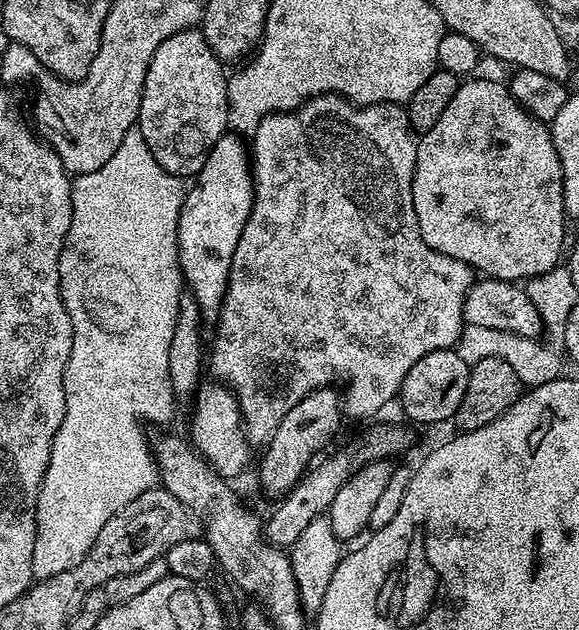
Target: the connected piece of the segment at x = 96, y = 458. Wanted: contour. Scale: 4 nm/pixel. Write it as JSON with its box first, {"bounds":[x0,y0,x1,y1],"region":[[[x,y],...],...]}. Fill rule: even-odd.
{"bounds":[33,127,185,579],"region":[[[138,127],[130,129],[121,139],[121,147],[113,151],[113,155],[97,171],[80,173],[71,182],[71,206],[73,215],[69,223],[67,238],[63,240],[63,250],[59,256],[59,290],[65,303],[65,311],[69,311],[69,319],[73,323],[73,351],[69,351],[69,363],[65,367],[65,419],[61,419],[61,427],[57,427],[57,435],[53,439],[53,451],[49,455],[49,467],[43,476],[39,488],[39,498],[35,508],[35,550],[33,551],[33,567],[35,577],[42,579],[61,575],[61,571],[69,571],[85,559],[89,547],[101,535],[101,527],[121,511],[137,495],[156,488],[159,481],[159,468],[155,465],[149,437],[143,434],[143,421],[152,421],[155,425],[163,425],[175,413],[177,398],[169,379],[169,339],[173,339],[173,327],[177,327],[177,311],[179,297],[185,291],[183,273],[179,269],[179,240],[177,239],[177,223],[179,212],[183,206],[185,185],[180,178],[174,177],[157,159],[153,159],[153,151],[149,151],[149,143],[145,143],[145,135],[141,135]]]}

